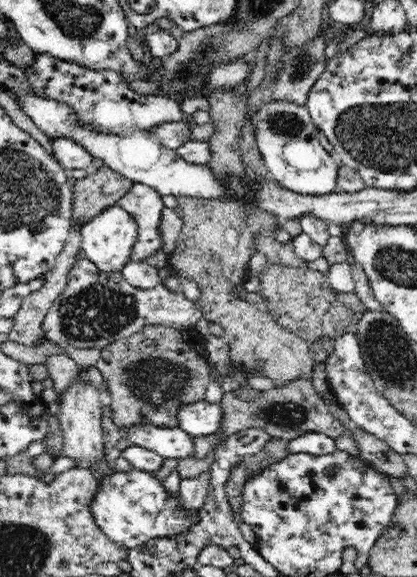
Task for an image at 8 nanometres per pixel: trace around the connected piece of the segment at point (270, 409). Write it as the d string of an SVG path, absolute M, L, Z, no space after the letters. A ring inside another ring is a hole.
M292 380L286 387L258 392L253 402L225 392L220 404L223 406L221 442L246 428L260 428L271 437L288 442L308 432L318 432L334 440L344 434L344 424L330 414L328 403L319 396L311 380Z

